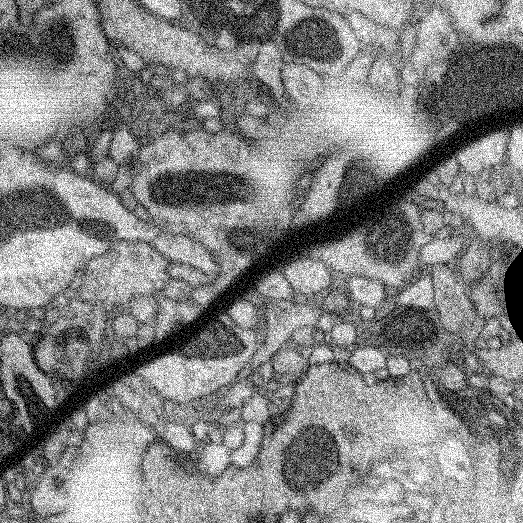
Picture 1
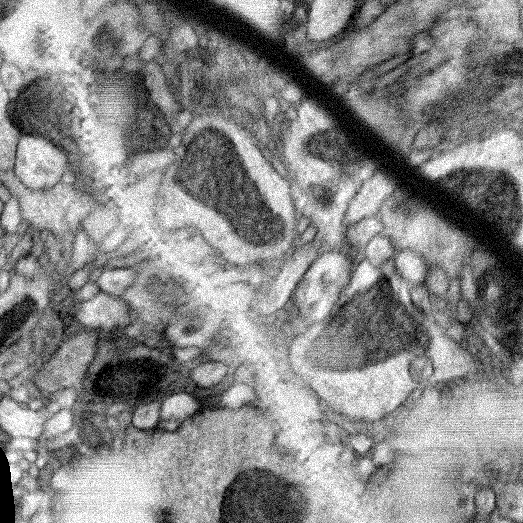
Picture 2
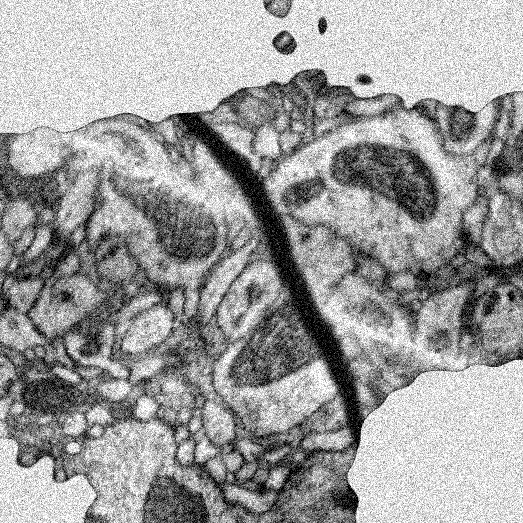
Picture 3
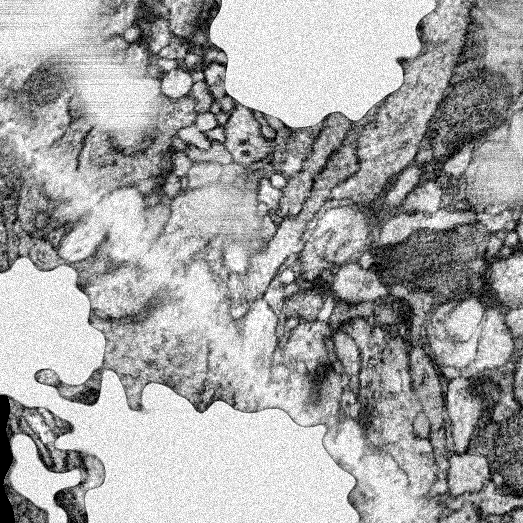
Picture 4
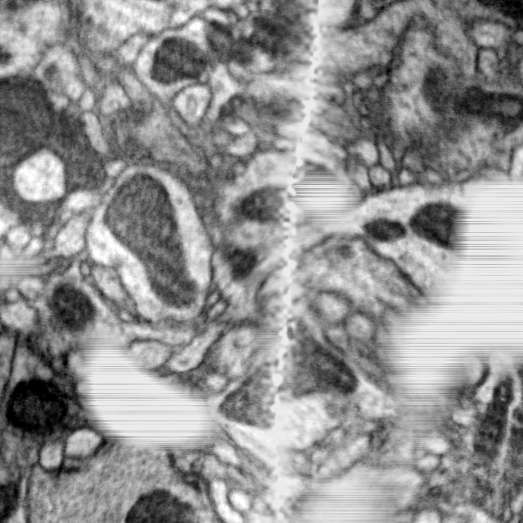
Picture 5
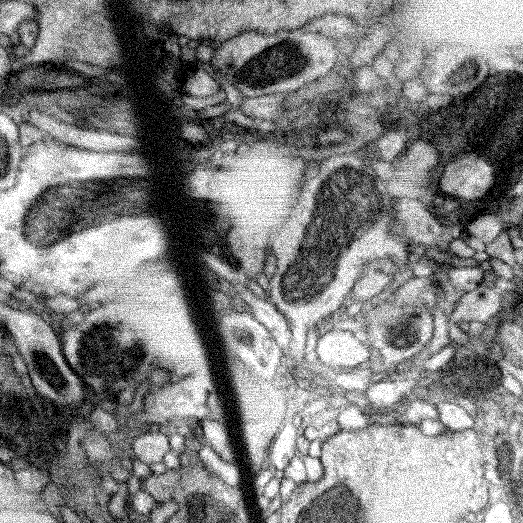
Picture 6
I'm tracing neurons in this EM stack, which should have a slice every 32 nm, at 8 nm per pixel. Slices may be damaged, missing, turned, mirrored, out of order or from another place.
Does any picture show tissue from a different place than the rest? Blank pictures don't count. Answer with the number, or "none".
4

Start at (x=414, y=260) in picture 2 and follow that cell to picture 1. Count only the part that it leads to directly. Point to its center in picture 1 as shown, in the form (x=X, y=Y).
(x=143, y=307)

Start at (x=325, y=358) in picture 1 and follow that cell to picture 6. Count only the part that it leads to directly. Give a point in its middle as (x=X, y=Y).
(x=351, y=420)

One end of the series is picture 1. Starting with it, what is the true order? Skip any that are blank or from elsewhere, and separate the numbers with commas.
1, 5, 2, 3, 6

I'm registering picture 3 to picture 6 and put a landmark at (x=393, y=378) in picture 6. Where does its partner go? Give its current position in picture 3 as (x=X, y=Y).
(x=108, y=379)

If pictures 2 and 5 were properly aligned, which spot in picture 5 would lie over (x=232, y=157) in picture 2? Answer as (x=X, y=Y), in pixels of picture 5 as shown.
(x=164, y=206)

